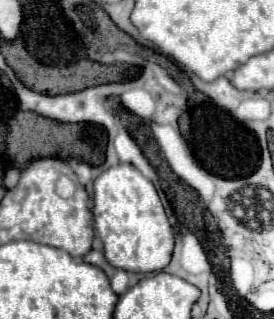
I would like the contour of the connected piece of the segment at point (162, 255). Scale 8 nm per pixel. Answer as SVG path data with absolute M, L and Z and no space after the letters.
M116 164L94 180L92 200L94 230L104 242L104 256L112 266L142 274L160 272L168 266L174 248L172 226L164 214L154 184L144 174L132 164Z

